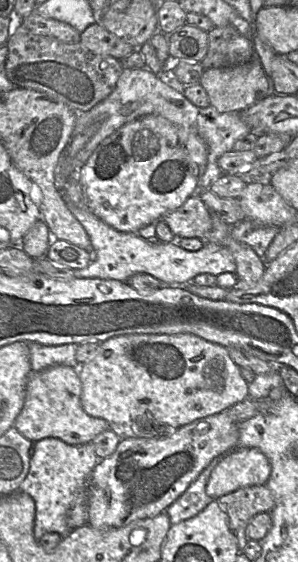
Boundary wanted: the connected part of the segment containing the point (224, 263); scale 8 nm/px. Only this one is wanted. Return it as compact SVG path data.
M66 202L72 215L80 222L89 236L91 246L97 257L86 268L73 270L74 278L114 279L126 282L137 273L147 273L163 285L181 286L191 282L202 273L218 276L222 273L236 272L236 263L231 252L223 246L205 243L198 251L188 251L176 243L146 240L137 233L120 232L97 218L89 209L79 209Z

